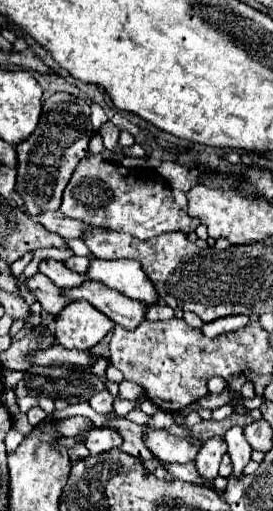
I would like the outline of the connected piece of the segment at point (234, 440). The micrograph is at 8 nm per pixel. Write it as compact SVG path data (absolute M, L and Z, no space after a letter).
M232 426L226 434L224 434L224 440L228 444L228 454L232 458L232 474L234 476L242 476L244 474L244 466L250 462L250 444L246 442L244 434L242 434L242 428L240 426Z

